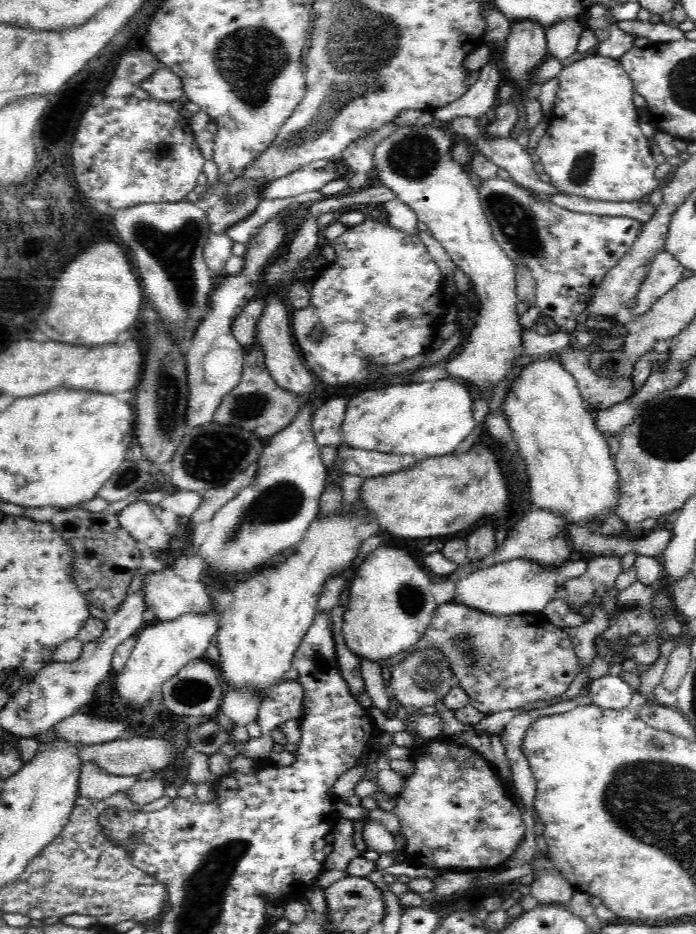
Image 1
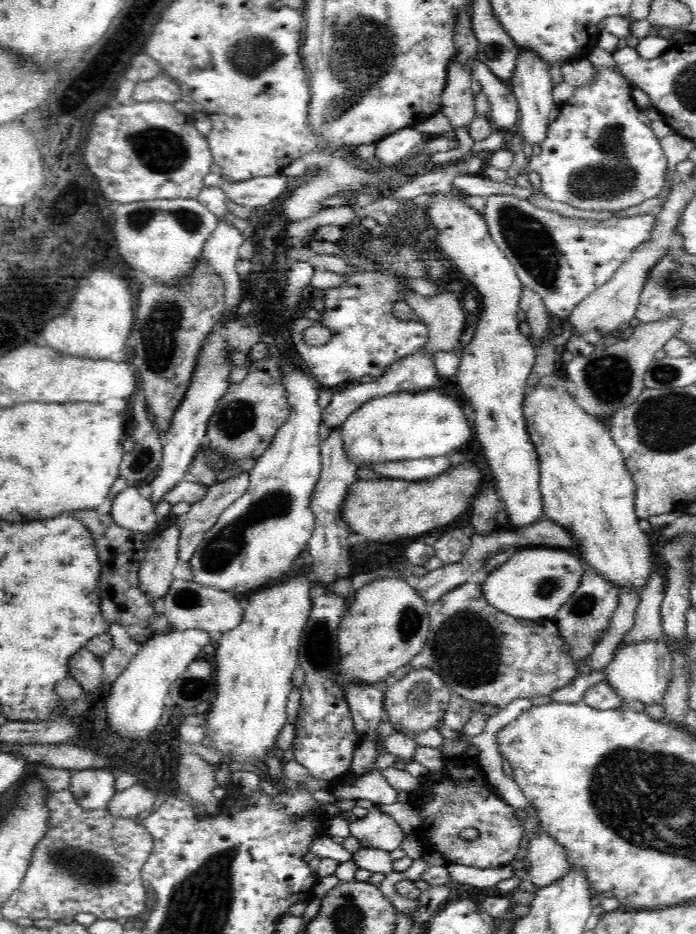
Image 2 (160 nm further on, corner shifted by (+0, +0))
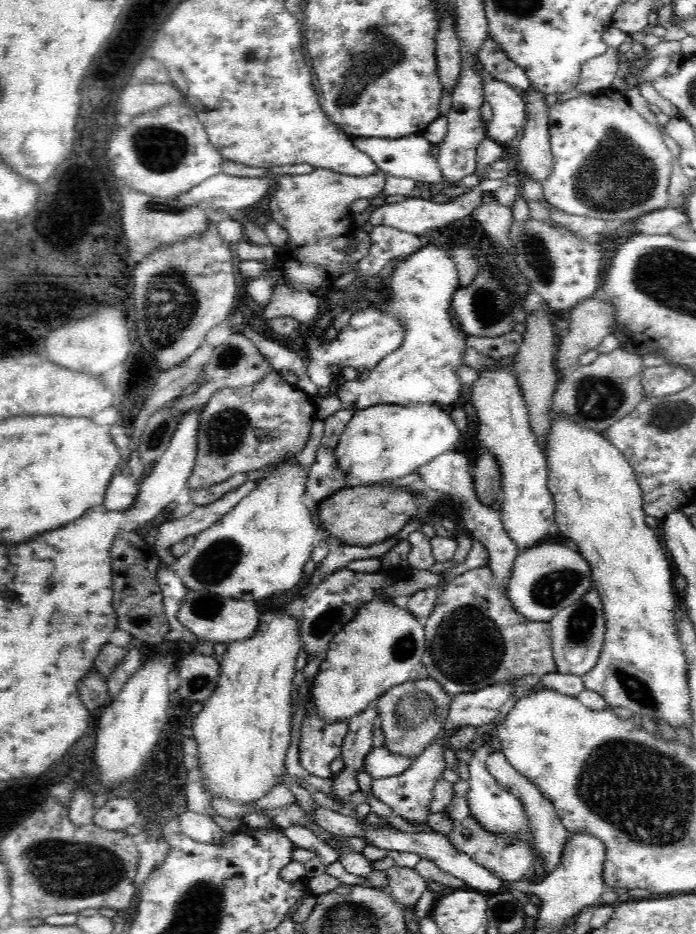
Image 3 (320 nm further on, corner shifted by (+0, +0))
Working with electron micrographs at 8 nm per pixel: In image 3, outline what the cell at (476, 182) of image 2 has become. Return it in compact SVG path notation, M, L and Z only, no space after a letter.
M408 134L402 138L368 138L357 136L352 138L354 146L367 154L383 170L387 176L402 176L402 178L414 179L415 181L429 184L448 182L450 186L458 186L457 182L445 180L438 166L436 155L432 155L434 145L422 134Z

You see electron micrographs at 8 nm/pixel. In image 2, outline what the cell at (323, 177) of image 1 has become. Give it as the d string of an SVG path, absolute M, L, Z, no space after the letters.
M208 173L202 180L206 189L222 189L234 204L253 209L287 194L290 178L282 175L257 176L242 182L224 179L224 175Z

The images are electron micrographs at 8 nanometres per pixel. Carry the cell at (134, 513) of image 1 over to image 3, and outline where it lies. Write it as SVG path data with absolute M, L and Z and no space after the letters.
M118 470L110 479L108 488L103 500L103 509L121 511L130 508L136 500L138 484L135 477L127 470Z

